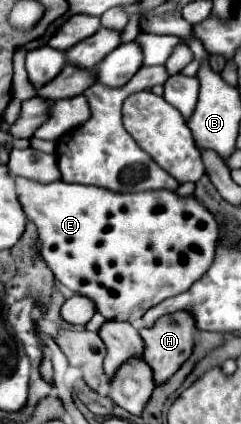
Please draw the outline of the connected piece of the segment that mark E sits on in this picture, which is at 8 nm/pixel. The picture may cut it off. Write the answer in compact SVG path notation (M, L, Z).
M16 178L16 192L28 220L38 228L38 238L42 242L40 256L46 266L60 284L94 300L98 312L106 320L138 322L146 310L160 300L188 290L208 272L216 256L220 238L218 222L196 196L180 196L172 190L114 192L100 186L68 184L62 180L40 184L28 178Z

